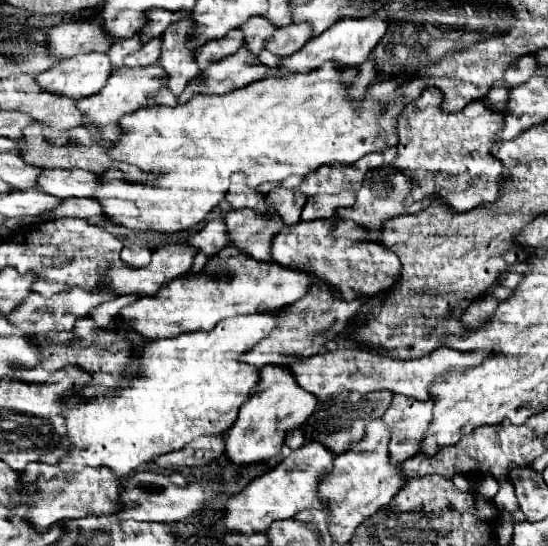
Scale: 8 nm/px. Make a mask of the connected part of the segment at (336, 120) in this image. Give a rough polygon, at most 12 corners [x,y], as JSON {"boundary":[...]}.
{"boundary":[[343,69],[123,119],[113,223],[185,231],[251,187],[395,147],[407,75]]}

